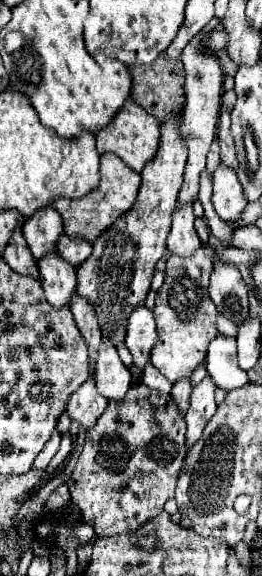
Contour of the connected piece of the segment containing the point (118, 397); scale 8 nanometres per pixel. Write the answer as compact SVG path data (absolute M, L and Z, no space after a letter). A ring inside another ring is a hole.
M102 339L100 351L98 351L98 363L94 381L98 387L98 393L110 401L124 401L124 395L128 393L132 385L132 375L120 361L114 345L108 339Z

